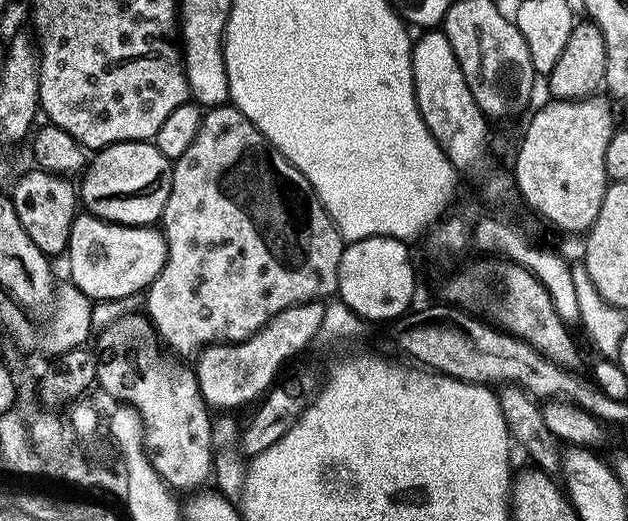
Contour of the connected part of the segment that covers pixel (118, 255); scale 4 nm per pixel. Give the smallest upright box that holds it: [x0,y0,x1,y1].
[66,212,168,303]

